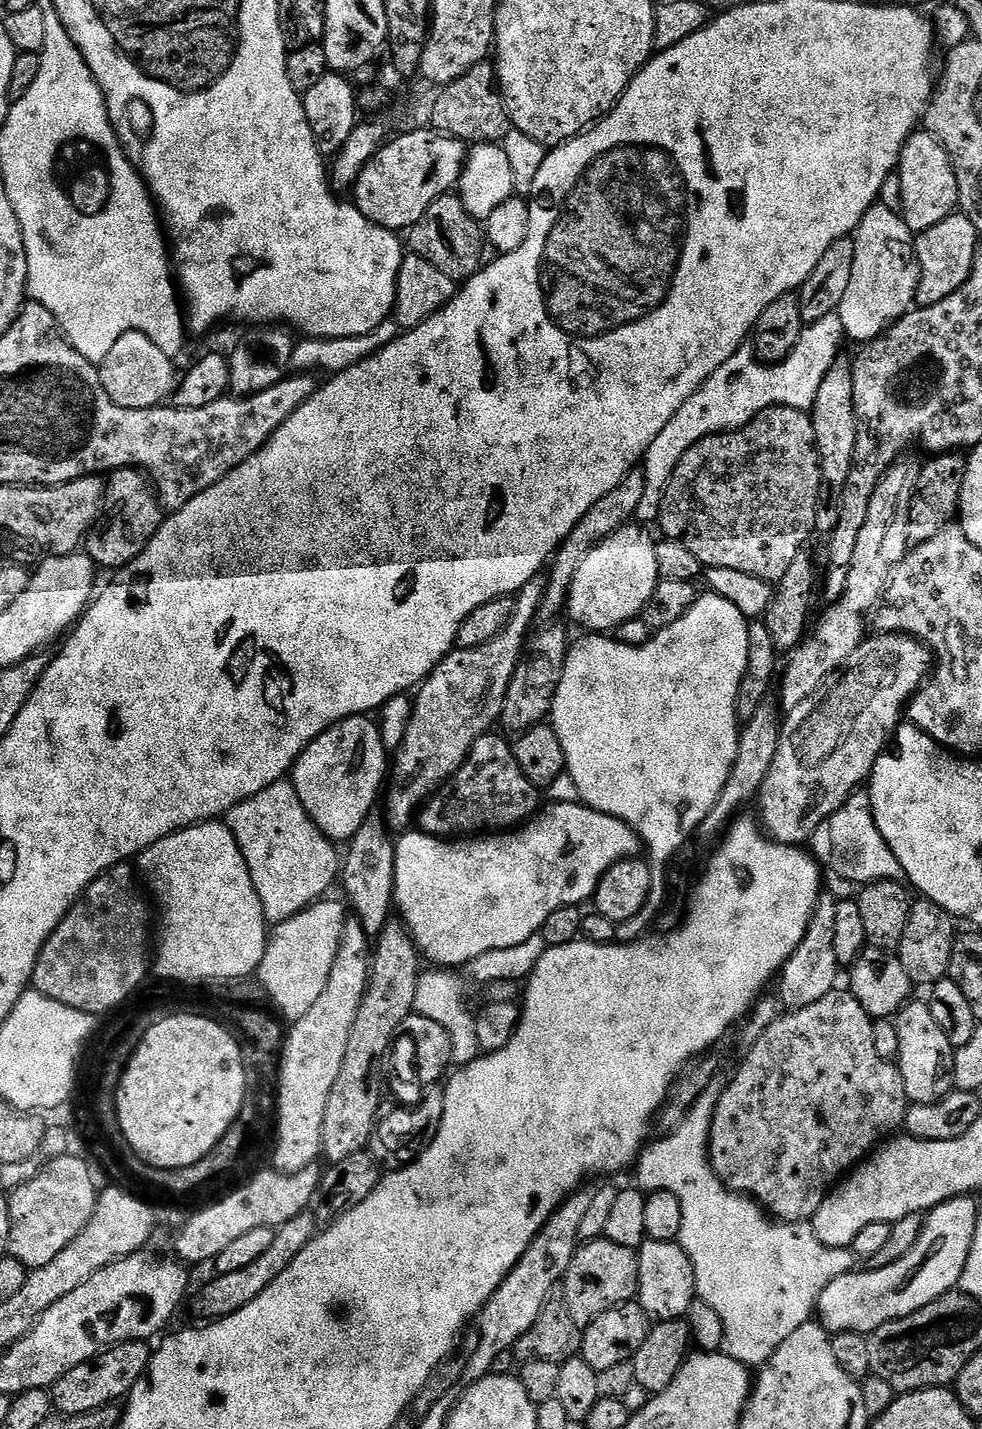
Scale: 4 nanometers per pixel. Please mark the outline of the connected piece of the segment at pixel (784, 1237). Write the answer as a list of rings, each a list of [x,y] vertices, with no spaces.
[[[719,1082],[709,1084],[708,1089],[698,1098],[698,1102],[694,1102],[692,1109],[684,1116],[684,1120],[669,1131],[672,1133],[665,1140],[653,1139],[645,1147],[644,1151],[640,1153],[640,1159],[634,1165],[634,1173],[636,1172],[634,1184],[645,1194],[649,1192],[669,1192],[674,1194],[674,1198],[678,1198],[678,1203],[682,1205],[682,1230],[678,1242],[686,1250],[686,1254],[694,1266],[697,1297],[704,1300],[706,1306],[713,1308],[718,1314],[718,1318],[722,1318],[722,1330],[724,1331],[724,1347],[722,1351],[724,1355],[748,1365],[749,1369],[756,1370],[775,1354],[778,1346],[782,1346],[782,1342],[786,1342],[786,1338],[790,1338],[790,1334],[794,1334],[794,1330],[798,1330],[798,1326],[809,1323],[813,1319],[820,1303],[822,1290],[826,1290],[826,1286],[830,1286],[830,1282],[834,1282],[834,1278],[842,1278],[846,1273],[853,1271],[857,1267],[858,1261],[851,1248],[831,1248],[823,1244],[812,1228],[811,1223],[785,1224],[777,1222],[755,1200],[738,1192],[729,1192],[723,1182],[718,1179],[716,1172],[712,1169],[712,1162],[708,1159],[708,1138],[712,1134],[712,1119],[716,1113],[718,1098],[724,1093],[724,1087],[725,1085]]]

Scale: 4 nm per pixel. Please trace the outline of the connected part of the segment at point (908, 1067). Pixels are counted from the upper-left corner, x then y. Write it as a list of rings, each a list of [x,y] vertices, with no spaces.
[[[913,999],[904,1005],[894,1017],[894,1023],[898,1030],[898,1054],[896,1060],[902,1074],[902,1086],[906,1086],[906,1094],[912,1104],[933,1104],[948,1096],[954,1091],[954,1058],[956,1049],[952,1047],[950,1038],[934,1022],[934,1014],[930,1014],[930,1006],[923,999]]]

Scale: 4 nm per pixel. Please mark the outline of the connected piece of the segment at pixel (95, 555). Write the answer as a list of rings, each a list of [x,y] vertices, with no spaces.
[[[115,468],[107,473],[100,512],[82,545],[83,551],[101,569],[119,570],[146,550],[165,519],[165,509],[160,506],[152,481],[139,468]]]

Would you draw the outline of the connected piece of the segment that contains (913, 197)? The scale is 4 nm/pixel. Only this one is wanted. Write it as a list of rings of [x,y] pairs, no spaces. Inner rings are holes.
[[[917,130],[908,137],[900,151],[898,174],[902,178],[902,215],[914,234],[924,232],[930,226],[938,226],[942,218],[957,211],[960,195],[952,159],[926,130]]]

